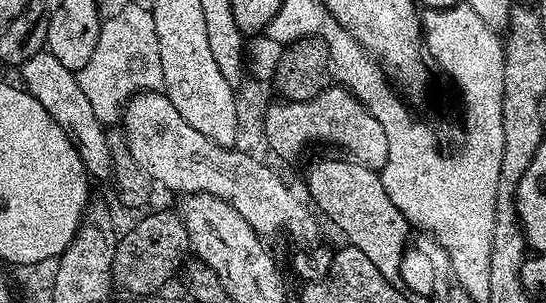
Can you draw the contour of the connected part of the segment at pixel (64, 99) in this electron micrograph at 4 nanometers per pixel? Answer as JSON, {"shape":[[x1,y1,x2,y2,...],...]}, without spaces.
{"shape":[[44,49,35,53,30,60,19,67,21,79,25,82,28,98,33,102,43,105,43,109,47,109,47,113,51,113,51,117,59,125,59,129,63,129,63,133,67,133,67,137,75,145,75,149,79,153,79,157,85,166,85,172,94,180,113,178,113,162,111,161,111,151,107,149,107,130,106,124,99,121,99,117,95,117,91,105,84,95,83,89,79,89,79,81,76,74,67,69,67,65,63,65,63,61,59,61,59,57,55,57,52,53]]}

